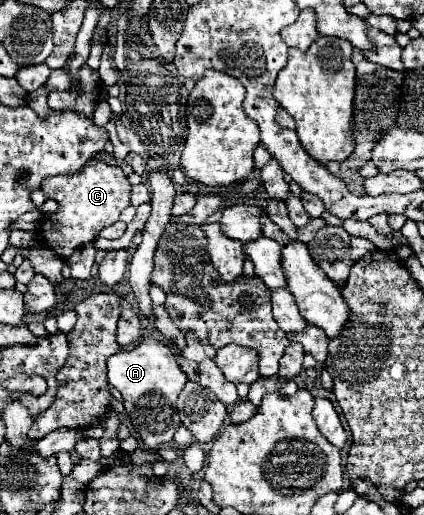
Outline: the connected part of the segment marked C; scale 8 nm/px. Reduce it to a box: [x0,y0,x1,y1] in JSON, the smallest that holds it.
[36,160,130,260]

